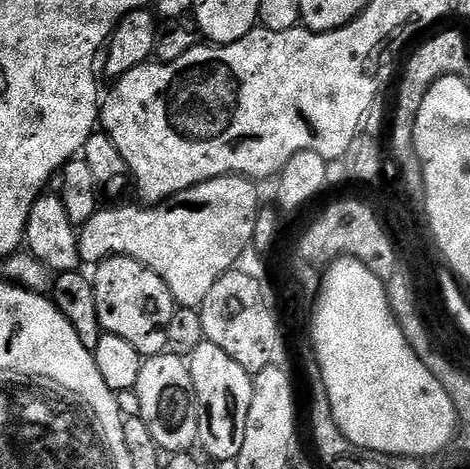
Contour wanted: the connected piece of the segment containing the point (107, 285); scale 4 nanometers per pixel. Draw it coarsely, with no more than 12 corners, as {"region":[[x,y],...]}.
{"region":[[128,255],[94,271],[97,321],[144,357],[164,354],[177,306]]}

